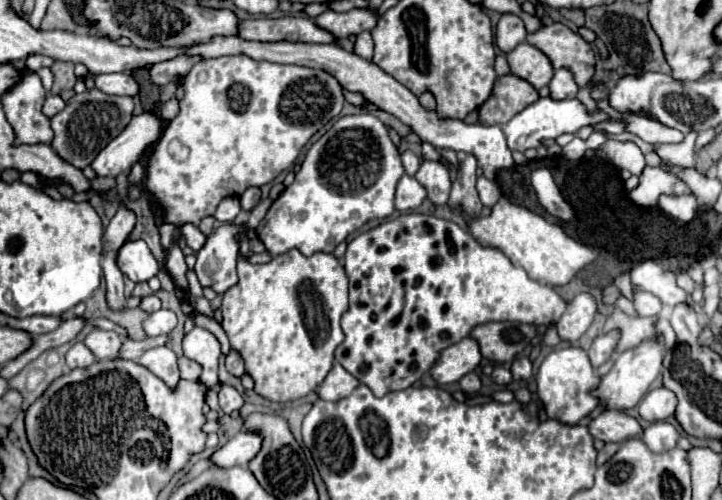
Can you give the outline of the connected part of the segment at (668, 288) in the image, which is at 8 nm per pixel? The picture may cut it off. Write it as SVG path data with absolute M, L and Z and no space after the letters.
M646 260L638 264L630 272L632 284L638 286L640 290L652 292L654 296L660 298L660 302L668 306L676 306L678 302L686 300L686 294L682 288L676 284L676 276L670 276L670 270L662 270L654 260Z

